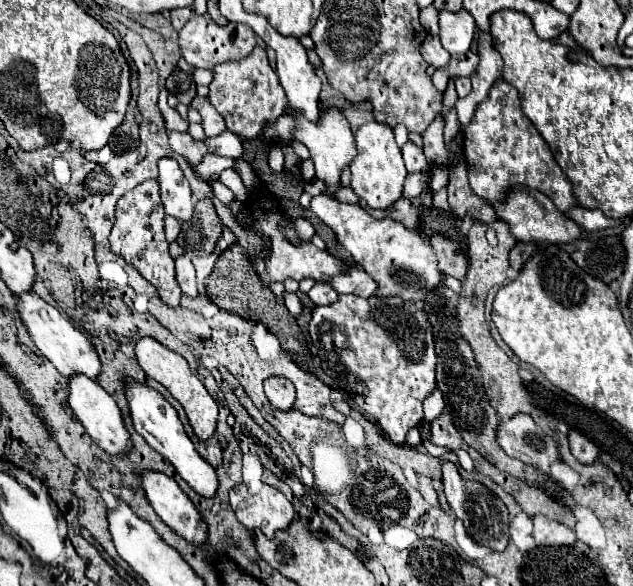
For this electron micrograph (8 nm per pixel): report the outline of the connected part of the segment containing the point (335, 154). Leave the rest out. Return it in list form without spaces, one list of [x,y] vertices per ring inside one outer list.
[[[336,106],[328,108],[328,110],[322,110],[318,122],[310,122],[310,120],[302,118],[302,114],[294,114],[294,112],[290,116],[294,118],[294,140],[302,142],[310,150],[310,158],[312,158],[314,168],[316,168],[316,178],[320,178],[320,180],[330,184],[328,196],[332,196],[338,190],[342,168],[348,166],[350,160],[356,154],[354,134],[350,130],[350,124],[346,122],[346,116]]]

